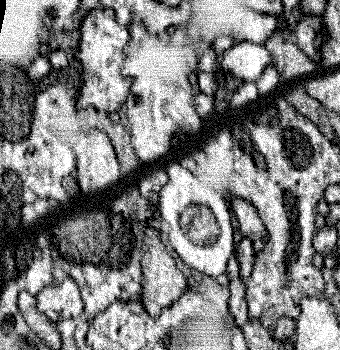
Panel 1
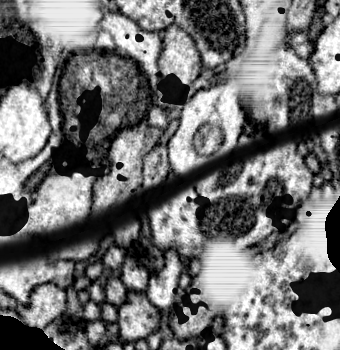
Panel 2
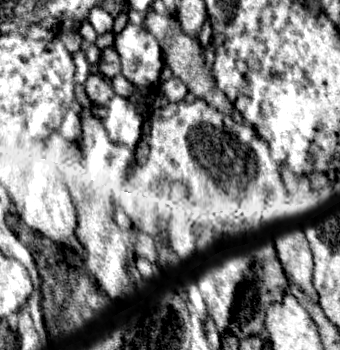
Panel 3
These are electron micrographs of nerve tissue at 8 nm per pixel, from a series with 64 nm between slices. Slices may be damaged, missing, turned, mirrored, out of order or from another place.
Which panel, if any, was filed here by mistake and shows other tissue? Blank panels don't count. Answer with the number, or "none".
none

